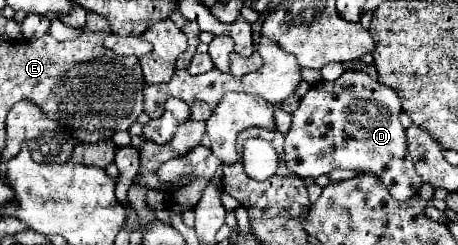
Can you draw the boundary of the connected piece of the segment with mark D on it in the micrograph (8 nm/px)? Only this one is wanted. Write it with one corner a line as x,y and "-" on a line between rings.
347,70
337,80
327,82
321,80
309,88
309,92
301,98
299,108
293,112
291,128
285,134
285,164
287,168
301,178
317,178
321,174
329,174
335,168
343,170
359,170
359,172
375,172
389,188
391,196
399,202
405,202
419,194
423,180
419,178
415,164
407,152
405,128
399,122
401,102
393,88
373,80
365,72

